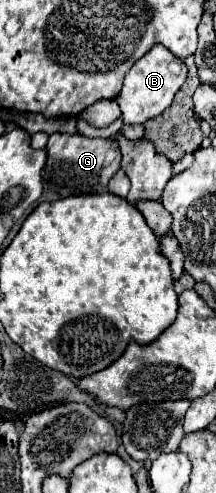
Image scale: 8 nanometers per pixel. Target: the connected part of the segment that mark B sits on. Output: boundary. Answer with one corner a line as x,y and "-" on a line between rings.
156,45
152,51
148,51
138,63
126,73
124,87
120,95
116,97
124,123
144,123
152,117
158,117
174,99
176,91
186,81
186,65
182,59
176,59
176,55
170,55
168,49

